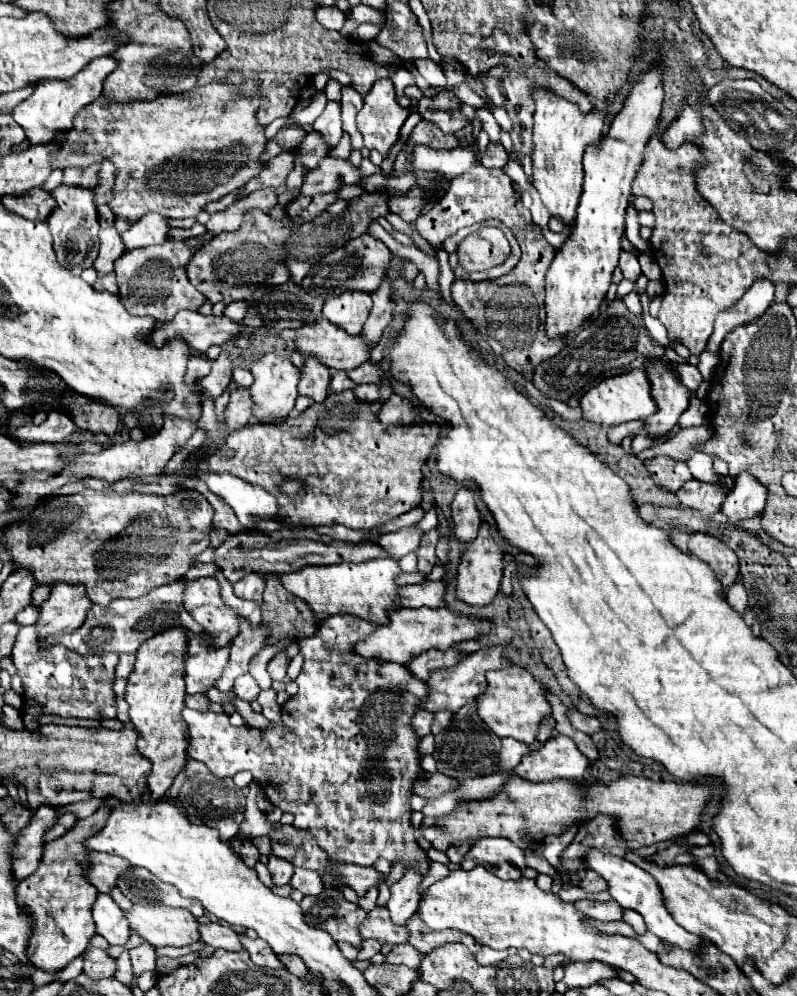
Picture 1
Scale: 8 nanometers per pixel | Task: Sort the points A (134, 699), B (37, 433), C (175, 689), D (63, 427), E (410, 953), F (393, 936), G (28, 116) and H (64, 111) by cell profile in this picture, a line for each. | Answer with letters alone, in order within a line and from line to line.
A C
B D
E
F
G H

